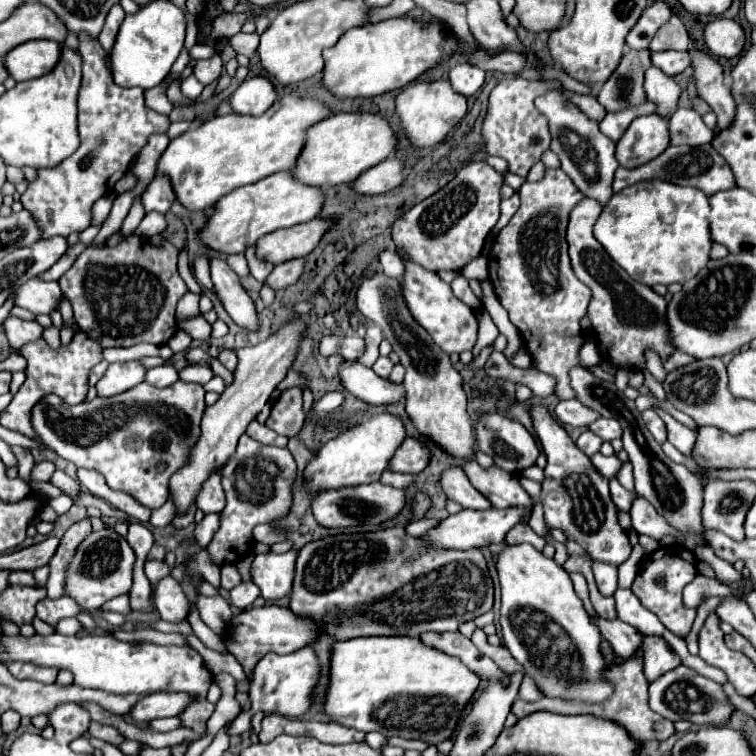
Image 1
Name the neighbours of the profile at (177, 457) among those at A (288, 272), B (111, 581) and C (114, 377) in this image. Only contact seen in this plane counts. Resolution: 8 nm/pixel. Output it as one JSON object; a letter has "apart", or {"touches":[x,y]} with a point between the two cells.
{"A":"apart","B":"apart","C":{"touches":[121,392]}}

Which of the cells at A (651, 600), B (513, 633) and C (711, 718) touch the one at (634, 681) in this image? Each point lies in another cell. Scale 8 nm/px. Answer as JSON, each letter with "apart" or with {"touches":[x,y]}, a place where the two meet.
{"A":"apart","B":{"touches":[588,701]},"C":{"touches":[654,710]}}

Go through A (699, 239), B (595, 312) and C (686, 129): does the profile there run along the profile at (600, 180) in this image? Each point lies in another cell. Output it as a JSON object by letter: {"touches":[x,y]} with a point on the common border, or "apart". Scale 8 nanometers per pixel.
{"A":{"touches":[608,202]},"B":{"touches":[594,201]},"C":"apart"}

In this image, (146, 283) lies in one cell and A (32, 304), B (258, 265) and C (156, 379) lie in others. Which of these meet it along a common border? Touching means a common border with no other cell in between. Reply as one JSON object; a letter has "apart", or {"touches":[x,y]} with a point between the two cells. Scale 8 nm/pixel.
{"A":{"touches":[61,289]},"B":"apart","C":"apart"}

